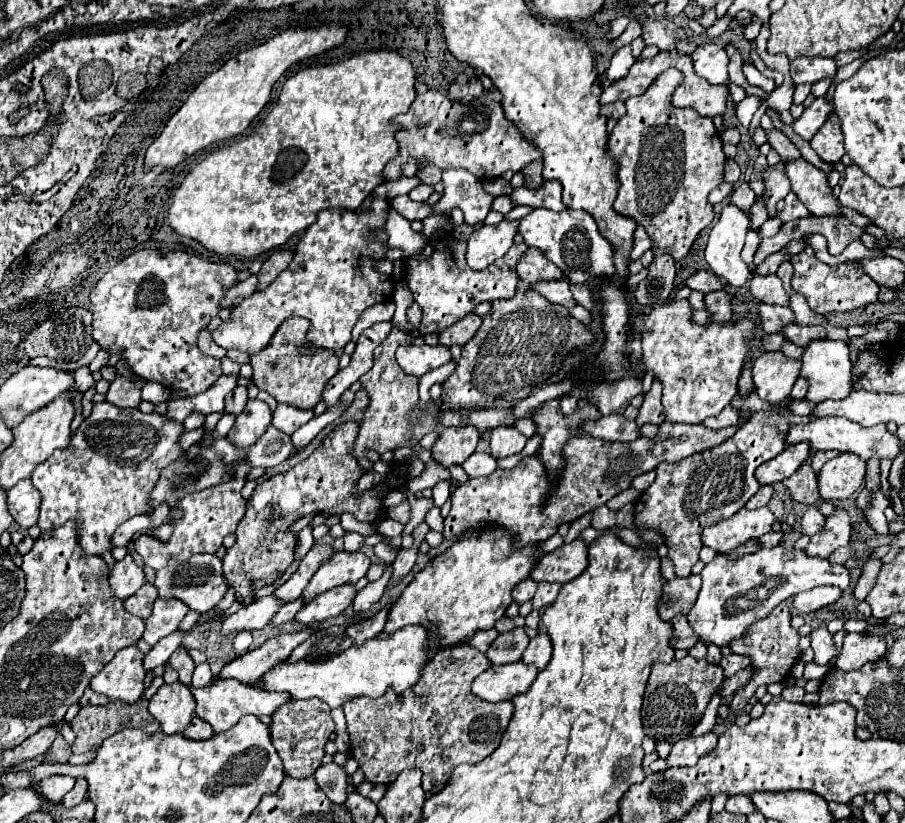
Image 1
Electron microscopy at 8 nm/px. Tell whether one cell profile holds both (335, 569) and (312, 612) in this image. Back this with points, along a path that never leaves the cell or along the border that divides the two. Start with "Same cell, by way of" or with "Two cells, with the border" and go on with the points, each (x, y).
Two cells, with the border (305, 604), (308, 604), (316, 596), (327, 592), (327, 589), (343, 586), (344, 584), (354, 585)

